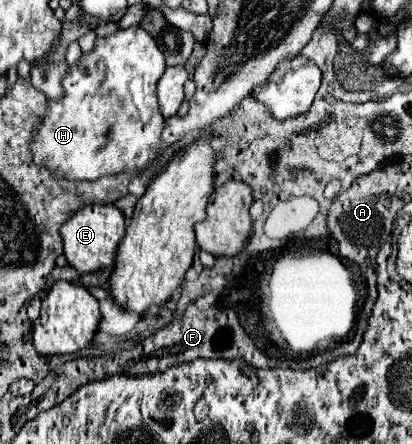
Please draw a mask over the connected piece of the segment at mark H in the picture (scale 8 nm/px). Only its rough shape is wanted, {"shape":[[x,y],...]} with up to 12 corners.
{"shape":[[139,26],[69,66],[31,146],[59,178],[157,158],[165,58]]}

